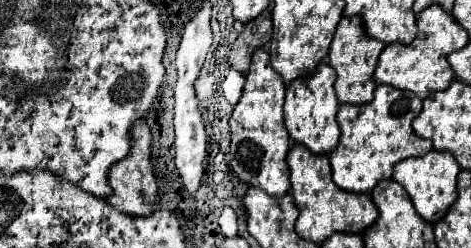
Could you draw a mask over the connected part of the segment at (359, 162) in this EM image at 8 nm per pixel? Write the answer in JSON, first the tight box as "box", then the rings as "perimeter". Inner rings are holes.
{"box":[331,85,431,193],"perimeter":[[[377,85],[375,99],[363,105],[343,103],[337,111],[337,123],[341,137],[337,147],[331,151],[333,181],[343,191],[371,193],[377,181],[391,179],[393,165],[407,159],[425,155],[431,149],[431,139],[421,139],[415,135],[411,121],[421,111],[421,99],[411,95],[411,91],[401,91],[391,85]]]}

